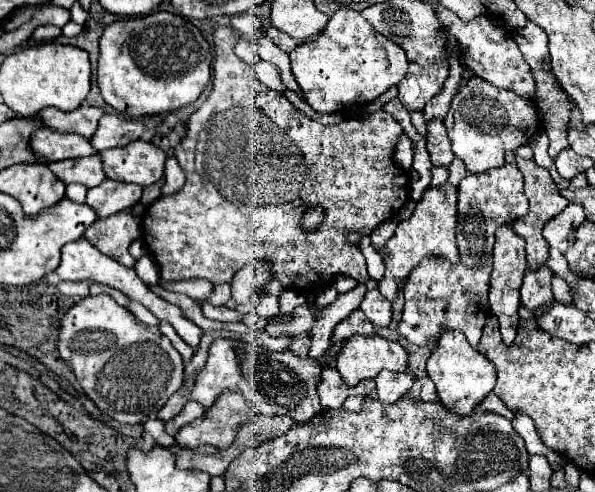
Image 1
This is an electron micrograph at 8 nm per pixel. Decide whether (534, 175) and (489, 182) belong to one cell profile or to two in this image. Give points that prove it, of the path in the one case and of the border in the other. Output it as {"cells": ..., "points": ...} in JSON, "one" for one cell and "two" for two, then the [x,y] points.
{"cells":"two","points":[[512,225],[515,220],[526,216],[528,212],[528,198],[525,196],[524,190],[525,178],[523,178],[519,167],[516,165],[516,156]]}

